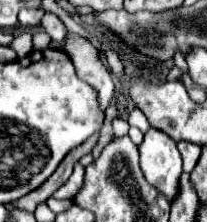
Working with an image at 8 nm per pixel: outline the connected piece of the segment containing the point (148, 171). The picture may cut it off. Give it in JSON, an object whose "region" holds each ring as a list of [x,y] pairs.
{"region":[[[149,129],[139,147],[141,151],[141,171],[145,179],[161,193],[169,203],[177,197],[181,169],[181,155],[177,143],[157,129]]]}

